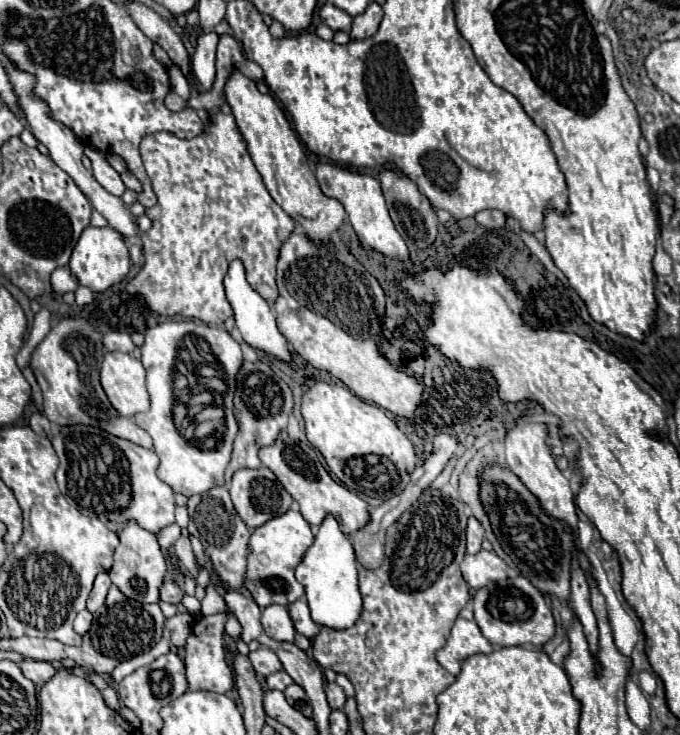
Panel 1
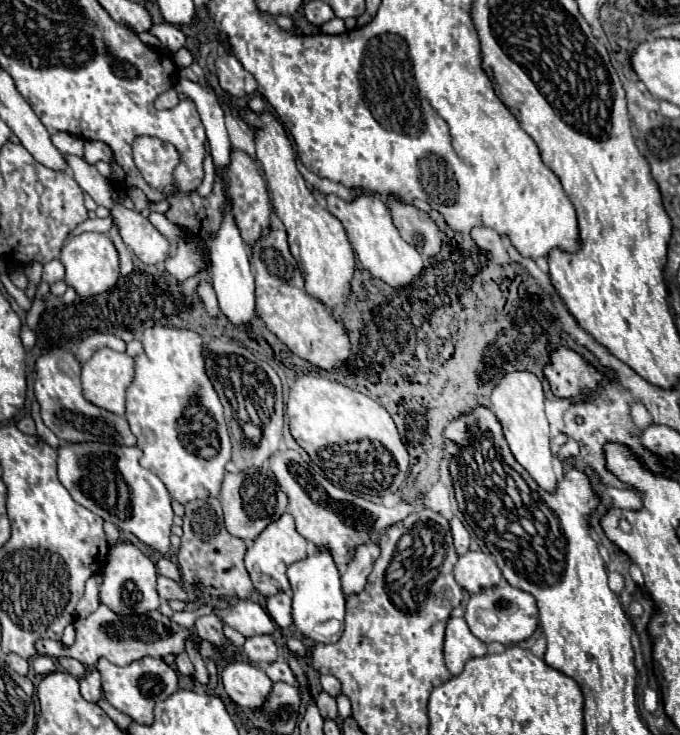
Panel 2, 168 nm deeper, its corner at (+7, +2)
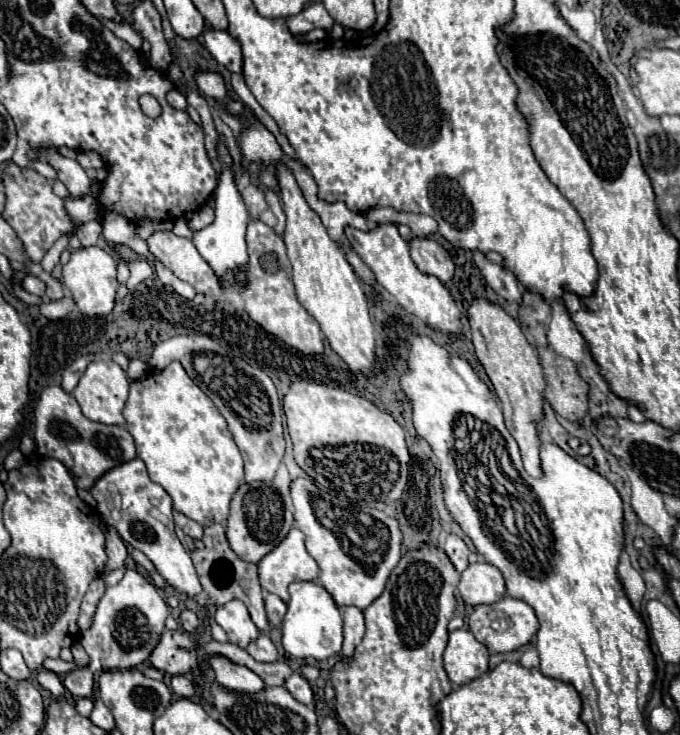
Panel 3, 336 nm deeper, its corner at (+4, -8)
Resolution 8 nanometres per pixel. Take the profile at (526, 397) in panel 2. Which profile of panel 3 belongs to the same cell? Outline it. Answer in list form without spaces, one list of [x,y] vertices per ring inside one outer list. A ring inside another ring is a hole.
[[[475,299],[469,307],[469,323],[473,333],[473,345],[477,359],[485,367],[489,381],[501,401],[505,427],[519,445],[523,467],[531,477],[543,477],[541,469],[541,439],[539,425],[543,421],[543,403],[545,403],[545,379],[539,365],[537,351],[525,339],[519,323],[507,315],[501,307],[491,305],[489,301]]]

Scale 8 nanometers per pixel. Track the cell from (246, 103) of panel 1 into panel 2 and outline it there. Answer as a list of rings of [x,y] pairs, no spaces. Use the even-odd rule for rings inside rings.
[[[244,109],[242,117],[252,129],[256,129],[256,155],[264,165],[276,215],[280,217],[280,221],[288,231],[288,245],[292,257],[298,261],[298,267],[302,269],[306,281],[306,293],[322,301],[328,309],[336,309],[338,305],[348,301],[354,271],[356,271],[356,259],[352,245],[346,237],[346,231],[330,211],[320,209],[312,191],[306,187],[296,167],[296,153],[292,149],[292,143],[284,127],[270,113],[256,115]]]

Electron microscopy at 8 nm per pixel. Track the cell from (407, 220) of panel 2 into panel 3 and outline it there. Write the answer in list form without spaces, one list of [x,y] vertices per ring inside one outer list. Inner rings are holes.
[[[413,237],[411,243],[409,243],[409,251],[411,251],[411,259],[415,261],[415,265],[423,273],[435,275],[443,283],[453,277],[453,271],[455,271],[453,259],[435,239]]]

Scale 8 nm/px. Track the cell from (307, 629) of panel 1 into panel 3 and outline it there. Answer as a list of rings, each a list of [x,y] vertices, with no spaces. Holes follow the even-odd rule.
[[[267,593],[267,595],[265,595],[265,609],[267,609],[267,619],[269,619],[269,623],[275,625],[275,627],[281,627],[283,617],[285,617],[285,611],[287,611],[287,605],[285,605],[277,595]]]

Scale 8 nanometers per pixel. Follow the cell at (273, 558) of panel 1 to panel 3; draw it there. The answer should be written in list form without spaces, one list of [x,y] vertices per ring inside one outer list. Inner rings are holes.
[[[293,527],[287,537],[259,561],[259,583],[265,591],[289,601],[289,583],[315,581],[319,567],[305,549],[305,535]]]

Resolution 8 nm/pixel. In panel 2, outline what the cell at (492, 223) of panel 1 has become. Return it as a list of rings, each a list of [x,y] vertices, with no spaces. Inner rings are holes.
[[[474,227],[470,235],[472,235],[472,241],[474,241],[480,249],[484,249],[484,251],[492,257],[492,261],[494,261],[496,265],[508,265],[508,263],[510,263],[510,257],[508,257],[508,253],[506,253],[506,249],[502,247],[500,235],[498,235],[496,231],[486,229],[486,227]]]

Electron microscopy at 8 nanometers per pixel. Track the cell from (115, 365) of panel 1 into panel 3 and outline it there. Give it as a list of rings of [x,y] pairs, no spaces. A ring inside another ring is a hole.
[[[97,359],[93,363],[89,363],[87,371],[83,373],[83,377],[79,379],[79,385],[73,391],[73,397],[77,399],[77,403],[81,405],[81,411],[85,417],[89,417],[91,421],[97,423],[105,423],[105,425],[123,425],[123,407],[127,401],[127,391],[129,391],[129,377],[127,373],[111,359]]]

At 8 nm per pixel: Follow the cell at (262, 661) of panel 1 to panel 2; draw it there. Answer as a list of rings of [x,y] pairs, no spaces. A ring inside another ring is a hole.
[[[254,635],[248,637],[244,643],[244,655],[248,657],[250,663],[256,663],[260,667],[266,667],[268,663],[272,663],[278,653],[276,653],[276,643],[270,635]]]

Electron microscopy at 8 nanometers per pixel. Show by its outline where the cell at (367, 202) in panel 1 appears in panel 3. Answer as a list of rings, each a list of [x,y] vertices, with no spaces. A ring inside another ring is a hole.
[[[379,223],[371,227],[369,231],[359,231],[355,227],[345,227],[345,237],[349,239],[355,253],[361,257],[361,261],[373,271],[375,281],[395,297],[395,301],[407,309],[409,313],[417,315],[427,325],[443,331],[443,333],[459,333],[459,309],[455,301],[451,299],[449,291],[443,287],[443,283],[435,275],[427,275],[417,269],[413,259],[409,257],[409,247],[403,241],[403,237],[397,231],[397,225],[393,223]]]

